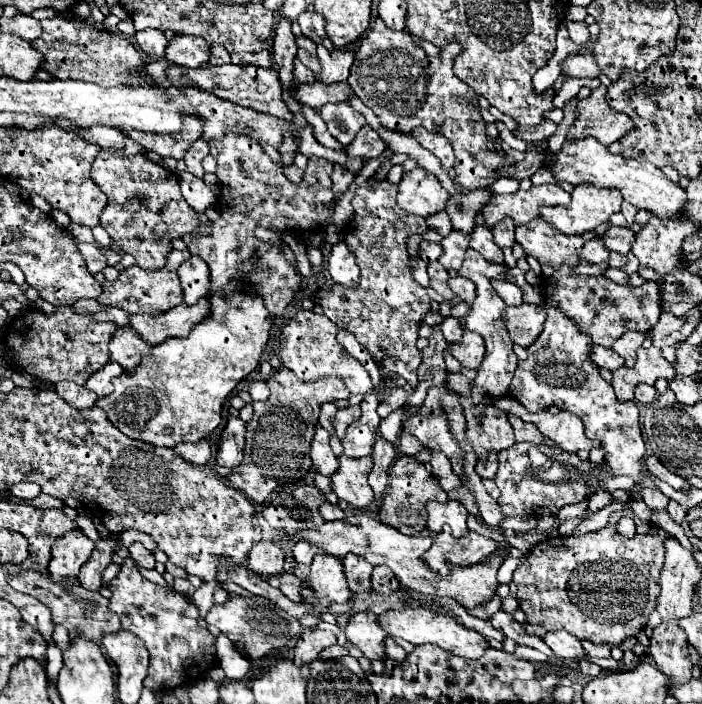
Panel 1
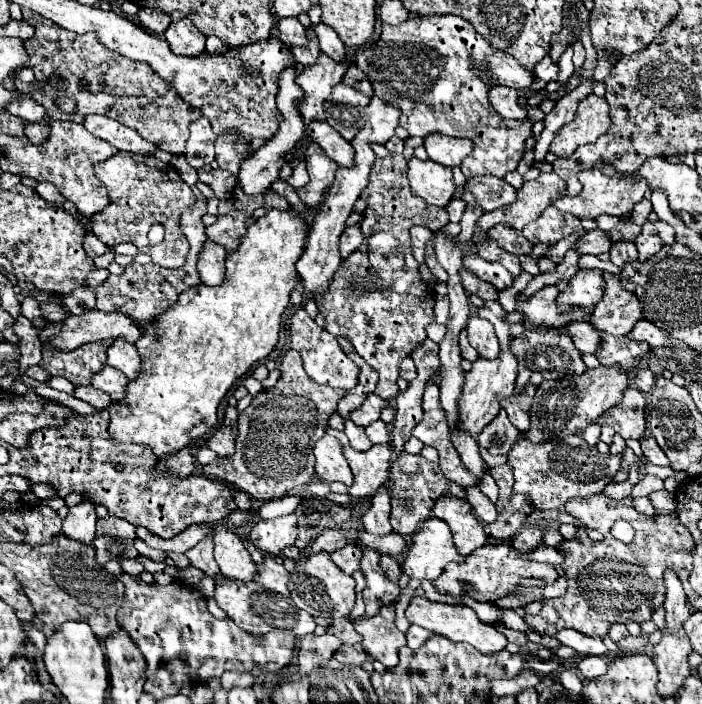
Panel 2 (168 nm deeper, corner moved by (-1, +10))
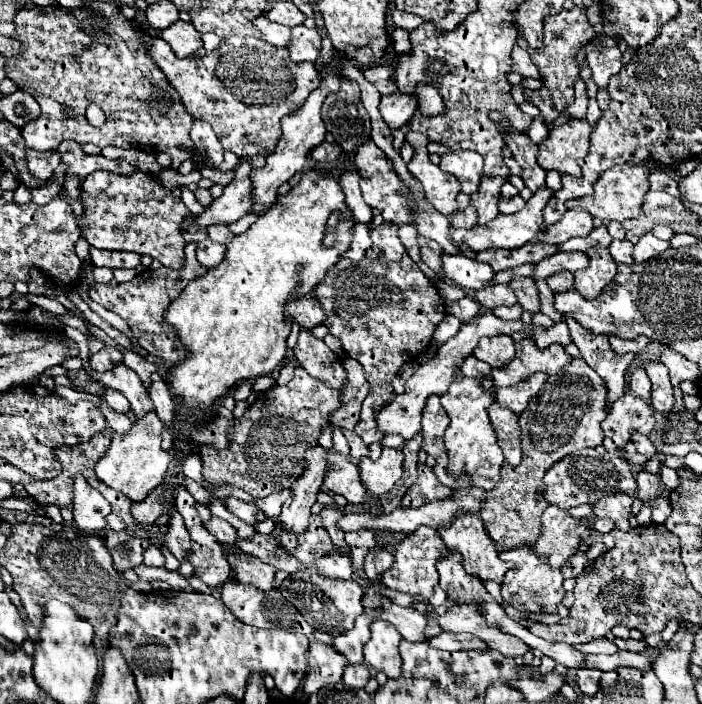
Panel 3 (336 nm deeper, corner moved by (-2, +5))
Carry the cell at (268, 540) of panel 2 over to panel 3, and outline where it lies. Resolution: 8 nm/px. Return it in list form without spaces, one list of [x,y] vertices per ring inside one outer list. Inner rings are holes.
[[[321,445],[309,449],[307,463],[305,473],[293,483],[291,497],[285,501],[277,523],[283,533],[293,533],[297,537],[305,533],[311,517],[309,509],[321,489],[321,477],[325,475],[325,449]]]

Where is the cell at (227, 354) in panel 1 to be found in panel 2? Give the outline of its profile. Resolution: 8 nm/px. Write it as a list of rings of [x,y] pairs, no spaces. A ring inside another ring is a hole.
[[[268,210],[266,216],[248,226],[236,252],[226,256],[226,276],[220,286],[206,286],[200,282],[198,286],[188,288],[188,292],[178,296],[178,302],[172,308],[146,326],[144,336],[136,342],[142,358],[142,372],[138,380],[128,382],[124,400],[108,408],[108,434],[112,436],[112,442],[146,446],[160,460],[162,456],[186,448],[192,440],[202,438],[218,424],[216,408],[230,386],[254,364],[264,360],[278,344],[282,314],[288,308],[288,294],[296,288],[294,264],[304,252],[308,228],[308,220],[302,214],[292,210]]]

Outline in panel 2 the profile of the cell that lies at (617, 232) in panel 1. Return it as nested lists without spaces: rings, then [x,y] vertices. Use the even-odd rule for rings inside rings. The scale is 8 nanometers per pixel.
[[[592,230],[592,232],[586,232],[584,236],[578,238],[578,242],[574,244],[576,252],[578,254],[602,254],[602,252],[608,252],[612,246],[612,242],[608,240],[608,236],[602,232],[602,230]]]

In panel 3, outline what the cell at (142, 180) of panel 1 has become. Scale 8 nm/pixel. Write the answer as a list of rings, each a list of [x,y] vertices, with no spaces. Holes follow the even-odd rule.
[[[95,171],[81,183],[81,201],[85,215],[79,223],[81,235],[89,245],[109,251],[135,251],[149,255],[167,269],[181,269],[185,263],[181,233],[181,219],[189,213],[181,197],[165,189],[151,173],[135,171],[131,175],[117,175],[109,171]]]

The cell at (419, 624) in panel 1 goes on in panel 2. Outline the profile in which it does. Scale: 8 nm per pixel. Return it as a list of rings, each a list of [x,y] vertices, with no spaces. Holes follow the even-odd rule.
[[[414,596],[408,610],[406,610],[406,618],[410,620],[410,624],[418,624],[422,628],[428,628],[440,636],[446,636],[452,642],[466,642],[472,644],[478,652],[482,654],[492,654],[492,652],[500,652],[506,648],[508,640],[502,632],[498,632],[492,624],[484,624],[476,612],[468,606],[448,606],[448,604],[440,604],[440,602],[430,602],[422,596]]]

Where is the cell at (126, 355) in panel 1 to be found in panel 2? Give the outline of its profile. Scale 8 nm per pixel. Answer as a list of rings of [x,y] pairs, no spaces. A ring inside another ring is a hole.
[[[118,338],[114,344],[108,348],[108,364],[114,366],[116,370],[124,372],[128,380],[136,380],[140,374],[140,356],[136,352],[134,344],[128,344],[126,340]]]

